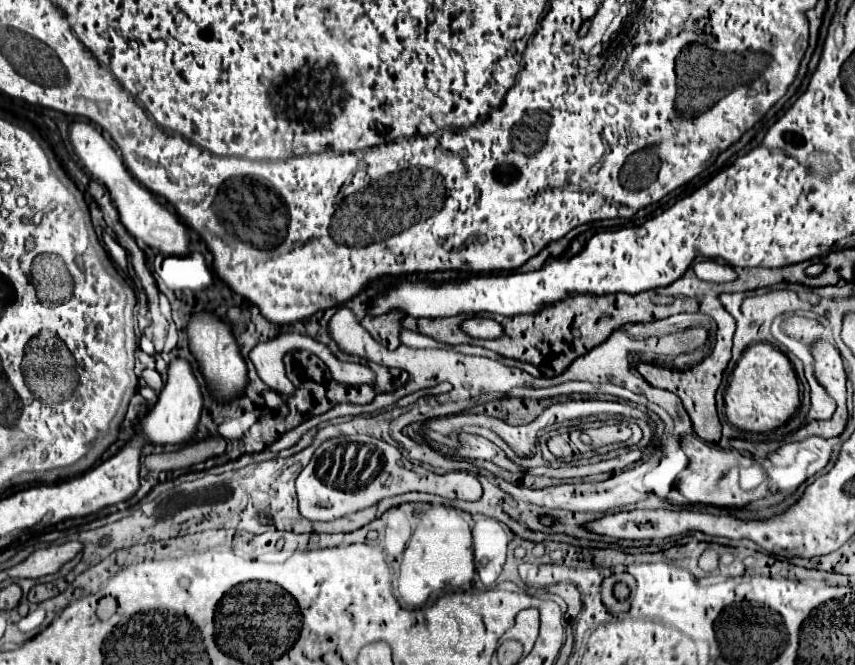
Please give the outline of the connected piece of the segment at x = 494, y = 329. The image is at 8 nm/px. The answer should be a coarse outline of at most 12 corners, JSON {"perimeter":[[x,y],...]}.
{"perimeter":[[471,317],[463,331],[471,337],[497,339],[503,327],[493,319]]}

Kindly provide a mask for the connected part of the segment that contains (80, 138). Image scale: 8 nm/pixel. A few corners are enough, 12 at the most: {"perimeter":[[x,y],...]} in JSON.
{"perimeter":[[73,121],[69,141],[101,181],[135,239],[189,253],[189,233],[129,175],[91,123]]}

